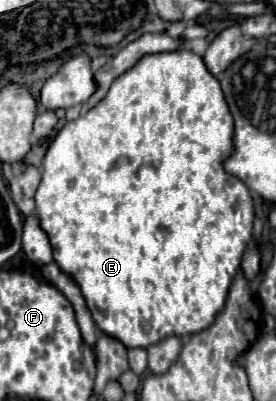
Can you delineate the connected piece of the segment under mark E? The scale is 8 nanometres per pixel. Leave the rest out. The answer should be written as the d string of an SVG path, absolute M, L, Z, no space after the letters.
M189 49L171 51L171 53L155 53L145 55L135 67L125 71L115 79L105 99L101 99L93 109L69 121L49 145L43 159L43 179L35 193L37 203L37 219L41 229L47 233L53 247L53 261L59 269L69 275L81 289L87 309L97 325L97 329L117 341L121 341L127 349L149 347L167 337L183 337L205 331L213 325L219 311L225 307L225 299L231 287L231 281L241 265L241 257L247 241L253 233L253 201L247 185L229 175L223 169L223 159L231 155L231 135L233 135L233 119L227 109L223 91L219 81L207 71L203 59Z

